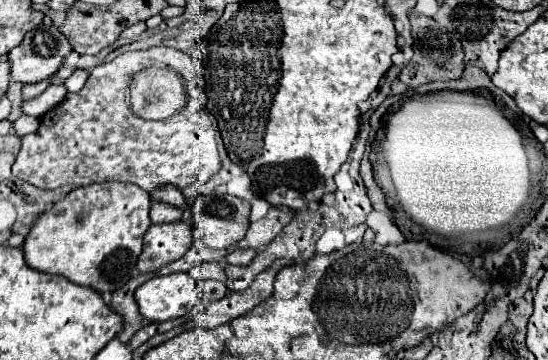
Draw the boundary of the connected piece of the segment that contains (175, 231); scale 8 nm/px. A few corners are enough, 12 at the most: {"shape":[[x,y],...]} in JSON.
{"shape":[[186,221],[150,225],[138,271],[156,271],[192,245]]}

